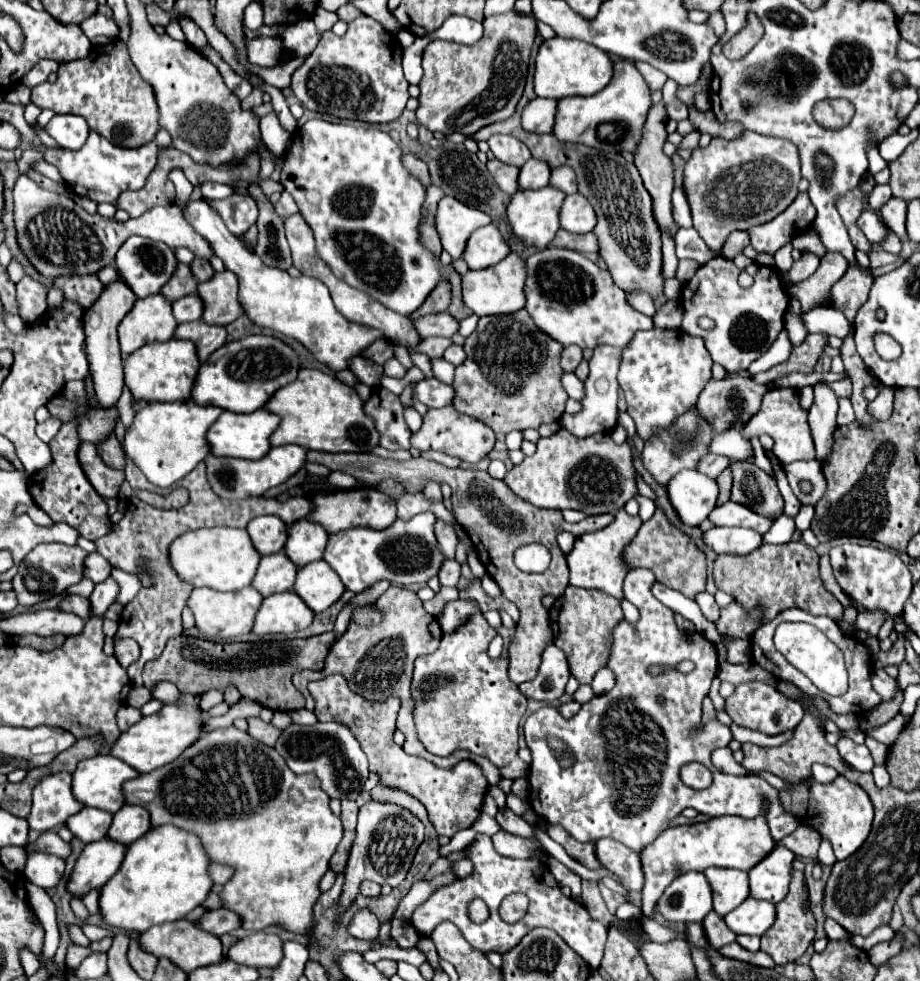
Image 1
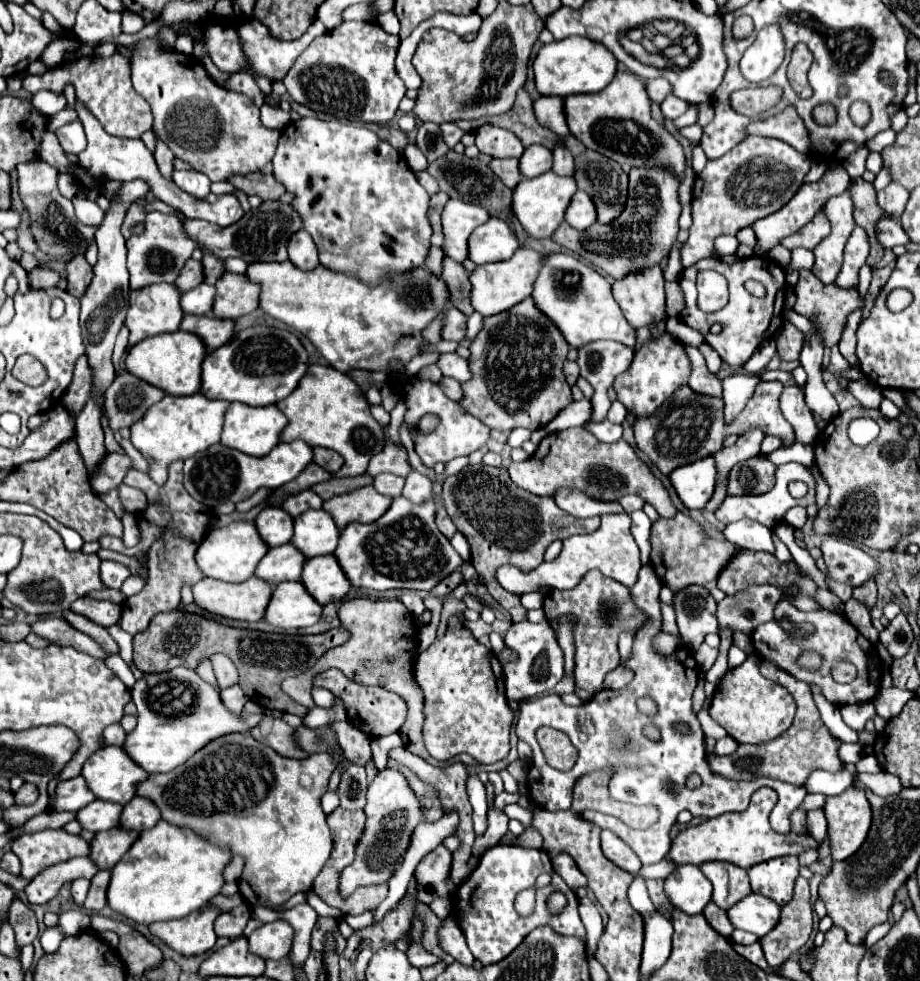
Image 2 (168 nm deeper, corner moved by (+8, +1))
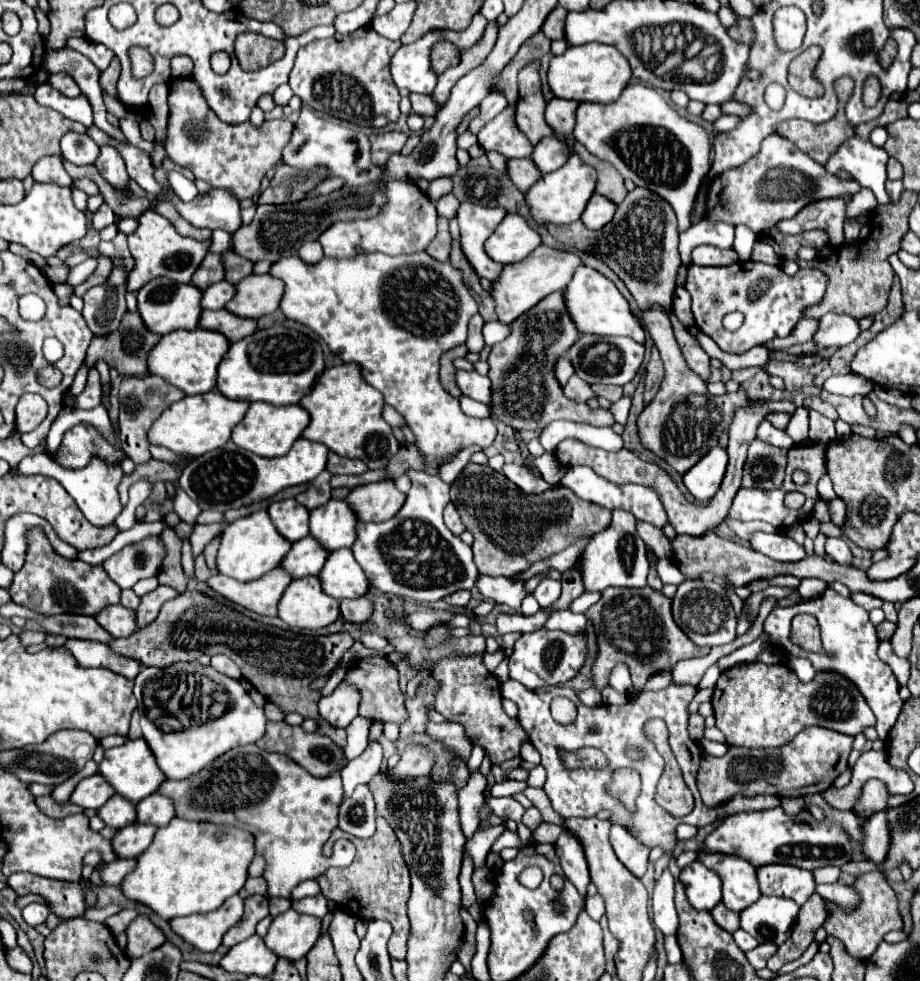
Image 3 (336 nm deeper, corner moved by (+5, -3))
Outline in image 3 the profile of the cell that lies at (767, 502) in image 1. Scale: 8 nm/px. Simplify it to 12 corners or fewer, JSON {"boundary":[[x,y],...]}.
{"boundary":[[755,439],[743,467],[743,487],[779,489],[787,449]]}

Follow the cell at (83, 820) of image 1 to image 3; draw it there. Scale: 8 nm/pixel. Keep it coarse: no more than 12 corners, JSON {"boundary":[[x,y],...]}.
{"boundary":[[113,795],[97,815],[107,827],[135,823],[135,805]]}

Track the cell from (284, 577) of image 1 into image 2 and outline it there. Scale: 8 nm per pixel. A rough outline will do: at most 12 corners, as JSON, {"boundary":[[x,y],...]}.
{"boundary":[[292,543],[272,547],[256,577],[276,587],[302,575],[306,557]]}

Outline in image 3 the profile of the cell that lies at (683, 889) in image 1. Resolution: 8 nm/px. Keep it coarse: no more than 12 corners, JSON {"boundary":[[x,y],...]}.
{"boundary":[[699,859],[681,871],[691,907],[711,911],[721,901],[719,875]]}

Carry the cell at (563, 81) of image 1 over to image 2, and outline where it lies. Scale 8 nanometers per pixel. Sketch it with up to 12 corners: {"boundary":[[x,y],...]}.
{"boundary":[[588,37],[552,41],[534,59],[536,89],[598,93],[616,57]]}

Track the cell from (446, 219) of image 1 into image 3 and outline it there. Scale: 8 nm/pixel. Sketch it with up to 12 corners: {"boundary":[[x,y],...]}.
{"boundary":[[461,203],[461,251],[475,273],[495,281],[503,265],[483,243],[507,211]]}

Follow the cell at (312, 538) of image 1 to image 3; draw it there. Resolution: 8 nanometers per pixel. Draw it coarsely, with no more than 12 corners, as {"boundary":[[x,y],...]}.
{"boundary":[[343,499],[311,511],[309,535],[329,553],[355,541]]}

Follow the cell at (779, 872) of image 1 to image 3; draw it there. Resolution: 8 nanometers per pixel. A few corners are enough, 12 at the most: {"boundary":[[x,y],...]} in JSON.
{"boundary":[[793,865],[757,869],[761,895],[803,905],[815,891],[811,871]]}

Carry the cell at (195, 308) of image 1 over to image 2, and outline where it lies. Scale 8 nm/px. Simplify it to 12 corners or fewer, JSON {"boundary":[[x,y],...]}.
{"boundary":[[202,283],[182,295],[184,313],[208,315],[216,287]]}

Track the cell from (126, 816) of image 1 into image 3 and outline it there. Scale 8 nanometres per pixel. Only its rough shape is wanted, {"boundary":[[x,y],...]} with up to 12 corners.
{"boundary":[[169,797],[137,803],[137,823],[165,827],[175,817]]}

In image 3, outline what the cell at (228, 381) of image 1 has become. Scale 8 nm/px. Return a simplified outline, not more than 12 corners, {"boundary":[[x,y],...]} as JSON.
{"boundary":[[275,325],[231,343],[217,369],[227,399],[295,405],[323,351]]}

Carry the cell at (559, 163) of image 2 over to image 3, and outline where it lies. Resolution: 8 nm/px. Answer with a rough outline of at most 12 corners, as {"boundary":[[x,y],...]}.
{"boundary":[[553,97],[545,121],[567,145],[575,127],[577,101]]}

